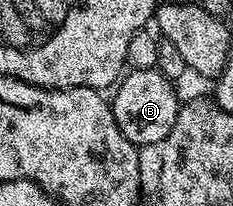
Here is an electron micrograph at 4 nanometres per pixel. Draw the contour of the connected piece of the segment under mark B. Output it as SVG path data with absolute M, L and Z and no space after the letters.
M156 69L131 70L121 76L113 92L114 99L112 95L112 106L116 125L120 125L120 133L124 133L124 137L128 137L128 141L132 141L135 147L145 149L153 143L154 146L160 145L168 137L172 125L176 125L180 98L174 92L174 87L175 84L165 79Z

